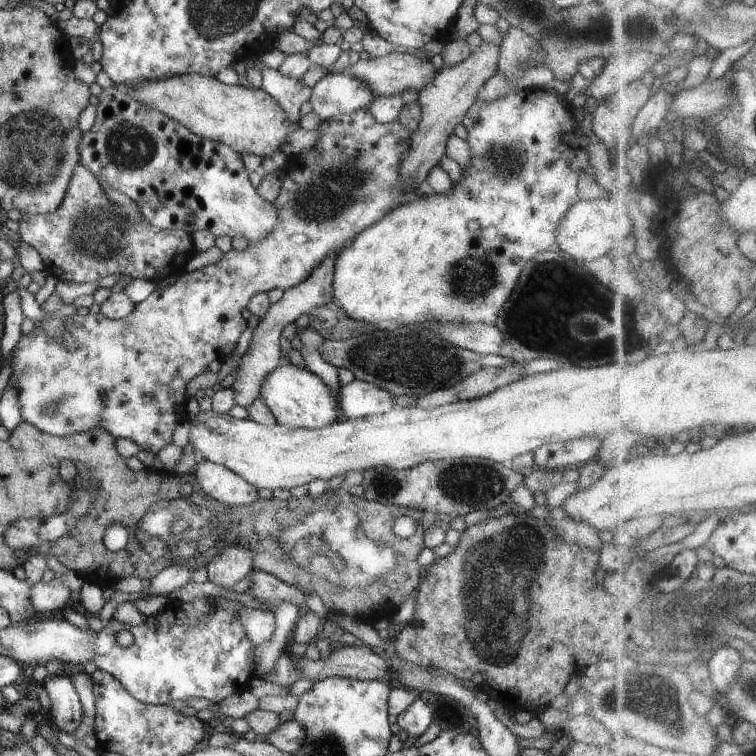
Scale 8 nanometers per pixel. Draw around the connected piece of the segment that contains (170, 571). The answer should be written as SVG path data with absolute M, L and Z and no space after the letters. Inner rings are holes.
M174 564L162 569L148 582L147 596L173 597L177 590L187 584L194 574L194 569L186 567L186 564Z

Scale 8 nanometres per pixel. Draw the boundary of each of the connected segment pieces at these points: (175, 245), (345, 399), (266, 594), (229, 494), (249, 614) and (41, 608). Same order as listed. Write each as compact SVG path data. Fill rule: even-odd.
M80 163L72 172L60 206L45 215L22 215L18 232L21 240L40 254L46 276L74 283L94 282L110 274L158 283L181 273L186 260L197 254L188 232L156 228L144 219L126 224L120 206L110 202L96 176Z
M359 379L341 385L337 393L342 417L354 420L394 410L397 405L393 397L388 390Z
M254 568L251 571L252 580L246 594L251 593L258 602L269 604L270 610L275 610L280 602L290 602L294 606L300 606L301 609L307 609L306 596L299 588L280 580L273 574Z
M198 459L194 472L200 488L218 502L242 506L252 504L259 498L255 486L225 466Z
M245 606L240 608L240 612L238 612L238 620L240 620L244 632L252 640L252 644L256 644L256 647L260 644L266 644L274 638L276 628L273 612L252 610L250 607Z
M55 576L50 582L40 579L30 590L30 606L34 610L34 616L38 616L38 619L58 617L60 608L69 602L71 592L72 590Z

